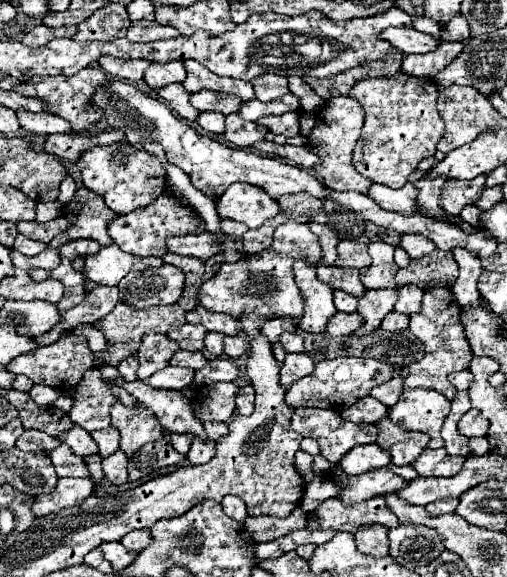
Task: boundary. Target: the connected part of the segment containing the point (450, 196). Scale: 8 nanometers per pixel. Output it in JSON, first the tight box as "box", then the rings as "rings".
{"box":[439,175,485,215],"rings":[[[485,175],[475,177],[471,181],[447,179],[443,189],[441,189],[439,203],[443,205],[443,209],[449,215],[459,215],[465,205],[475,205],[477,203],[483,189],[485,189]]]}

